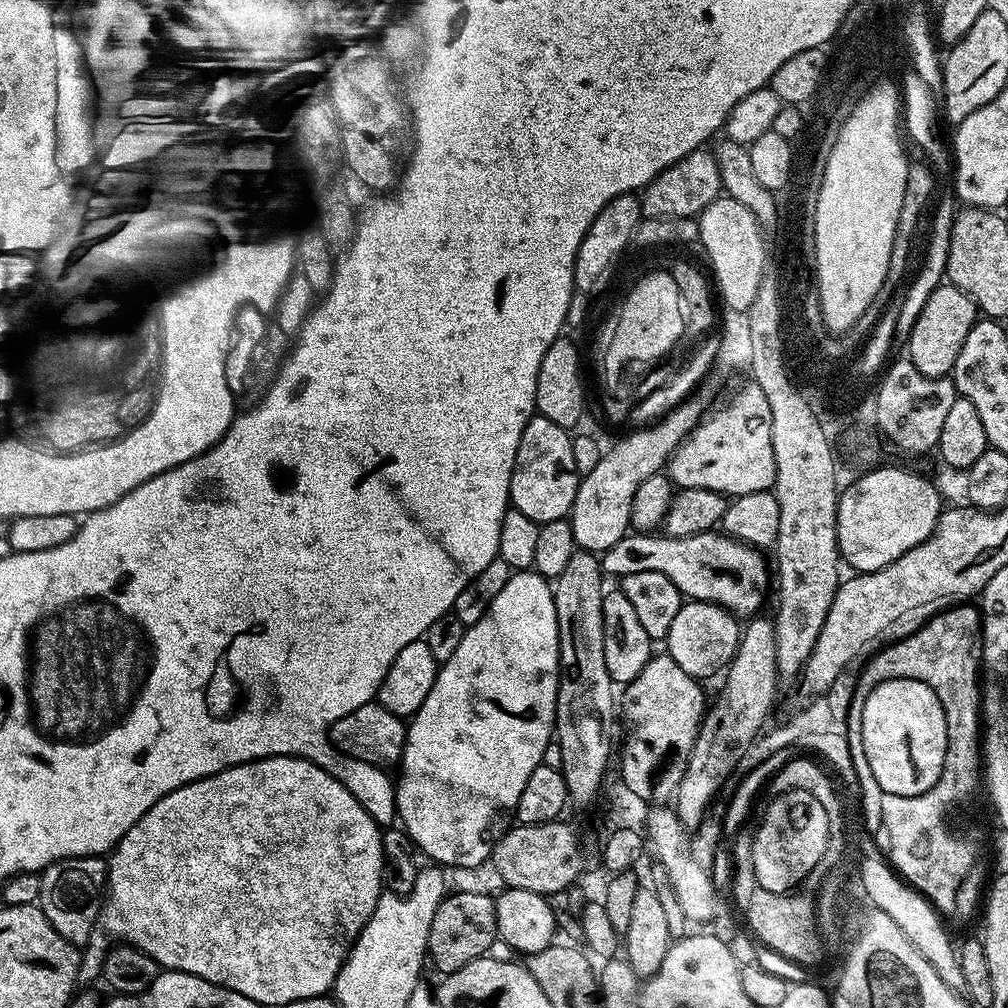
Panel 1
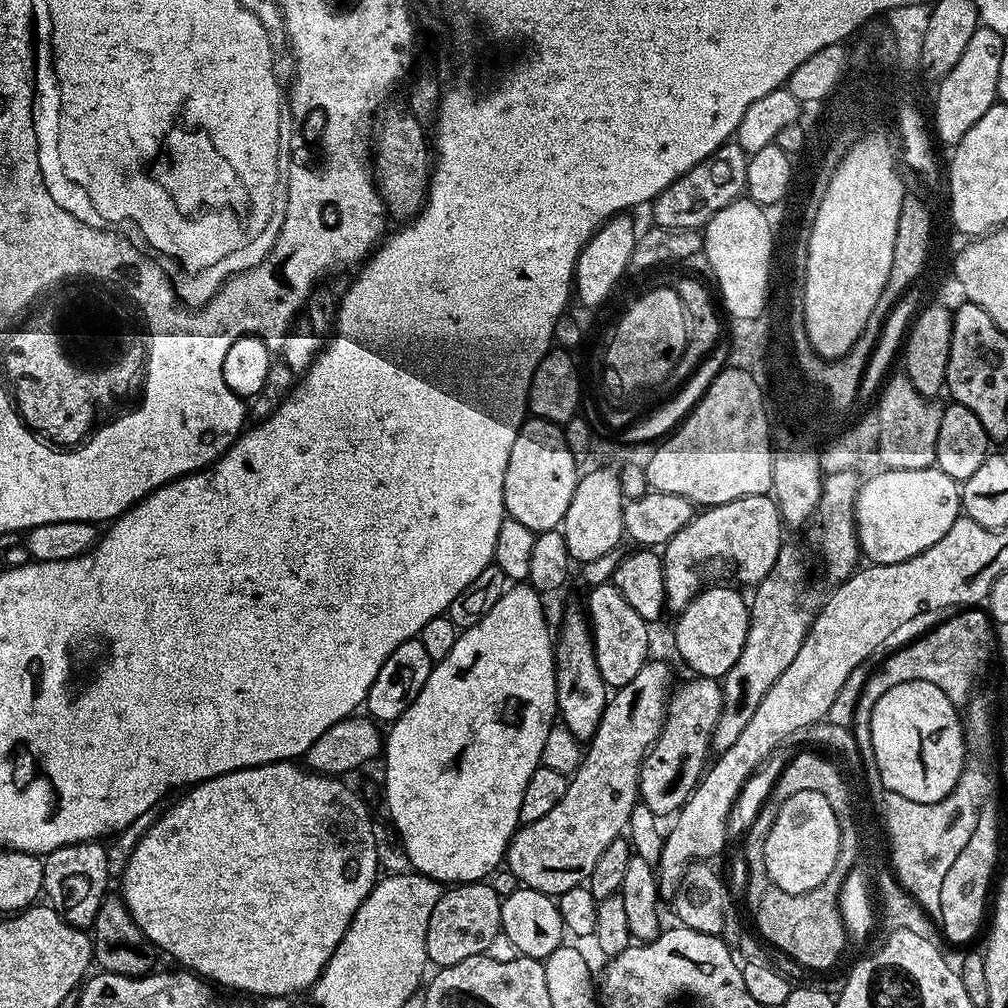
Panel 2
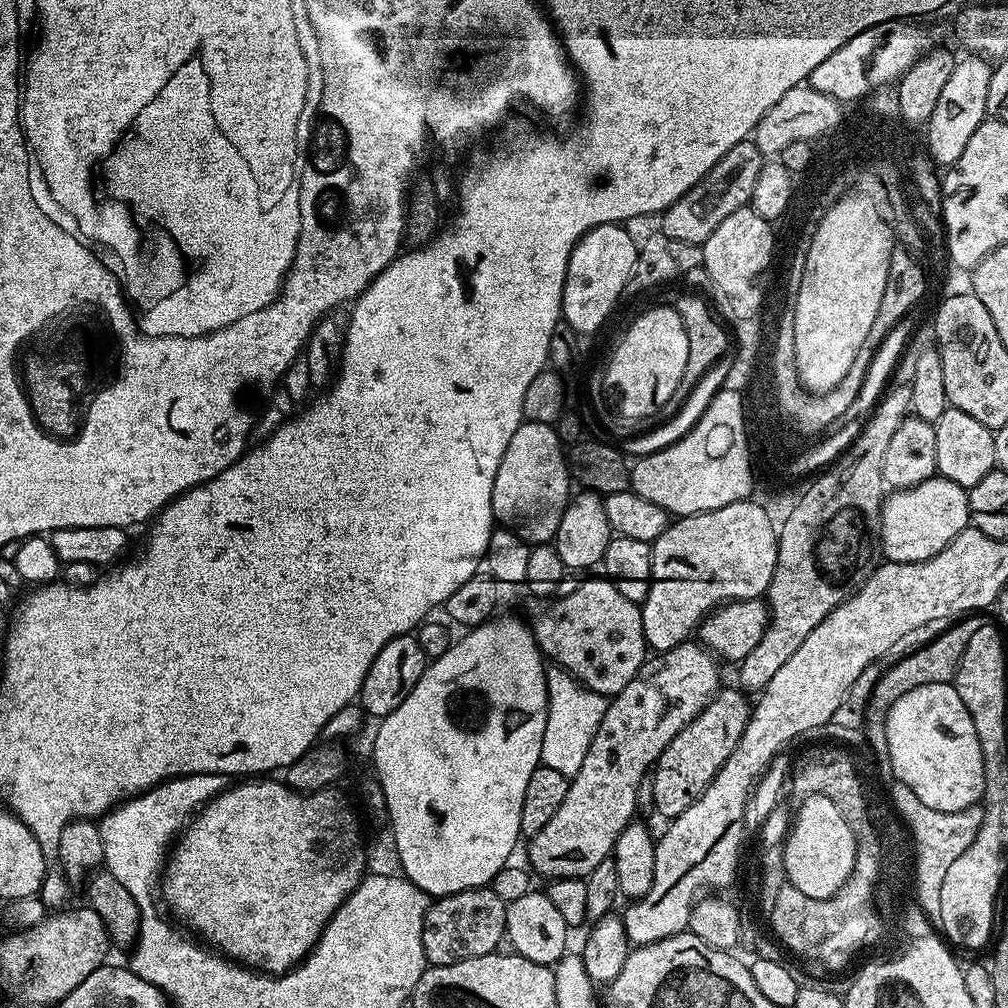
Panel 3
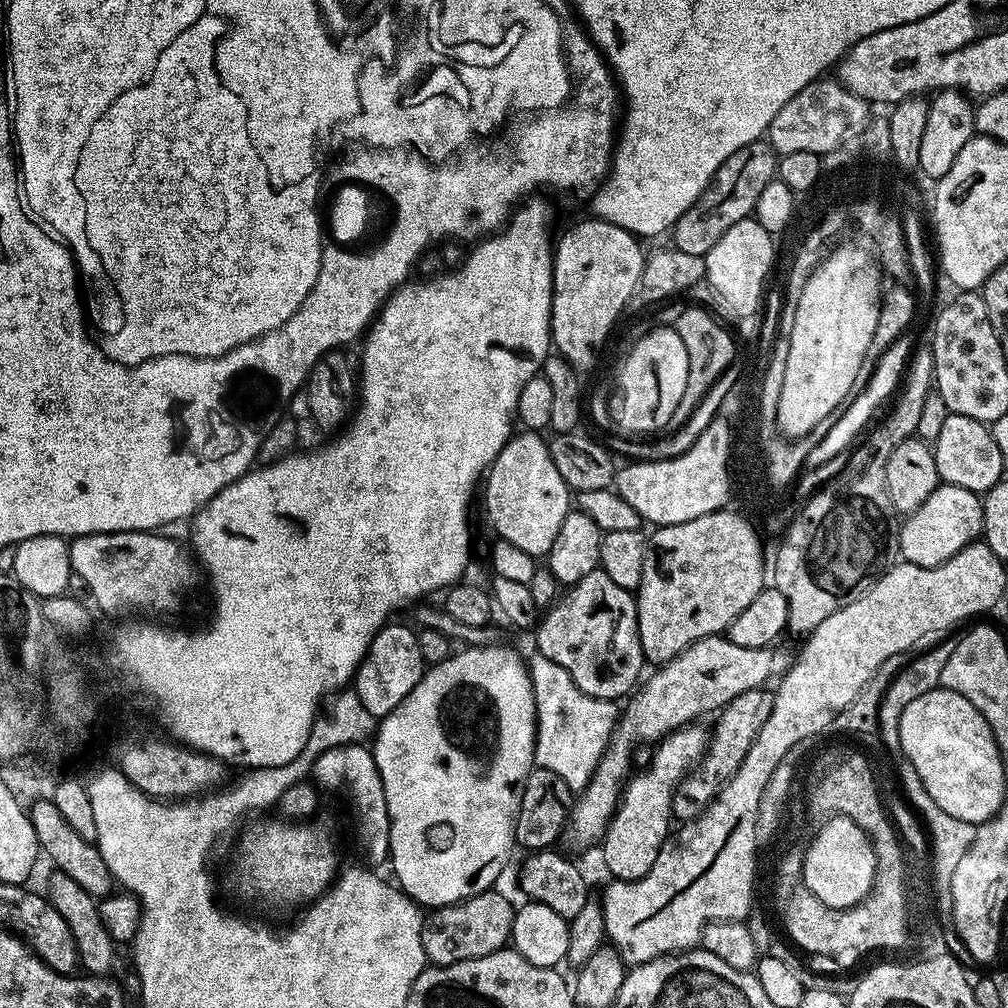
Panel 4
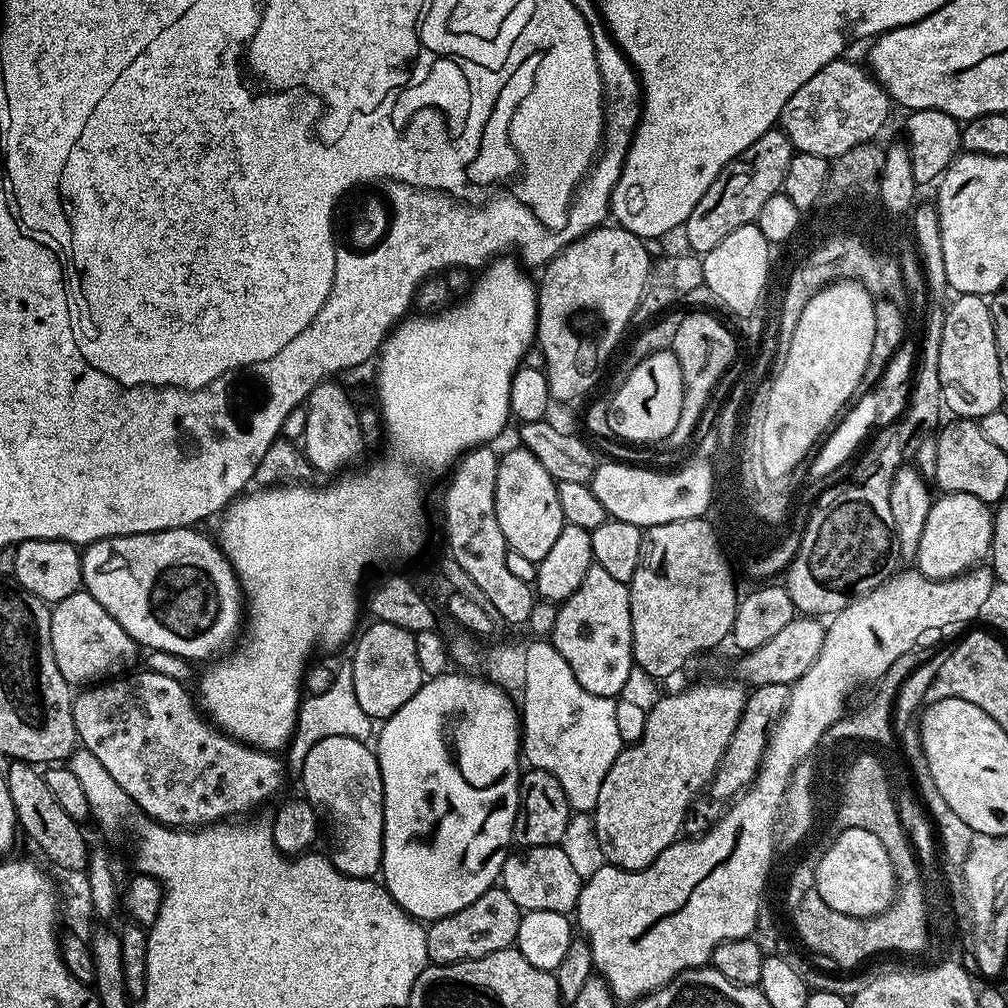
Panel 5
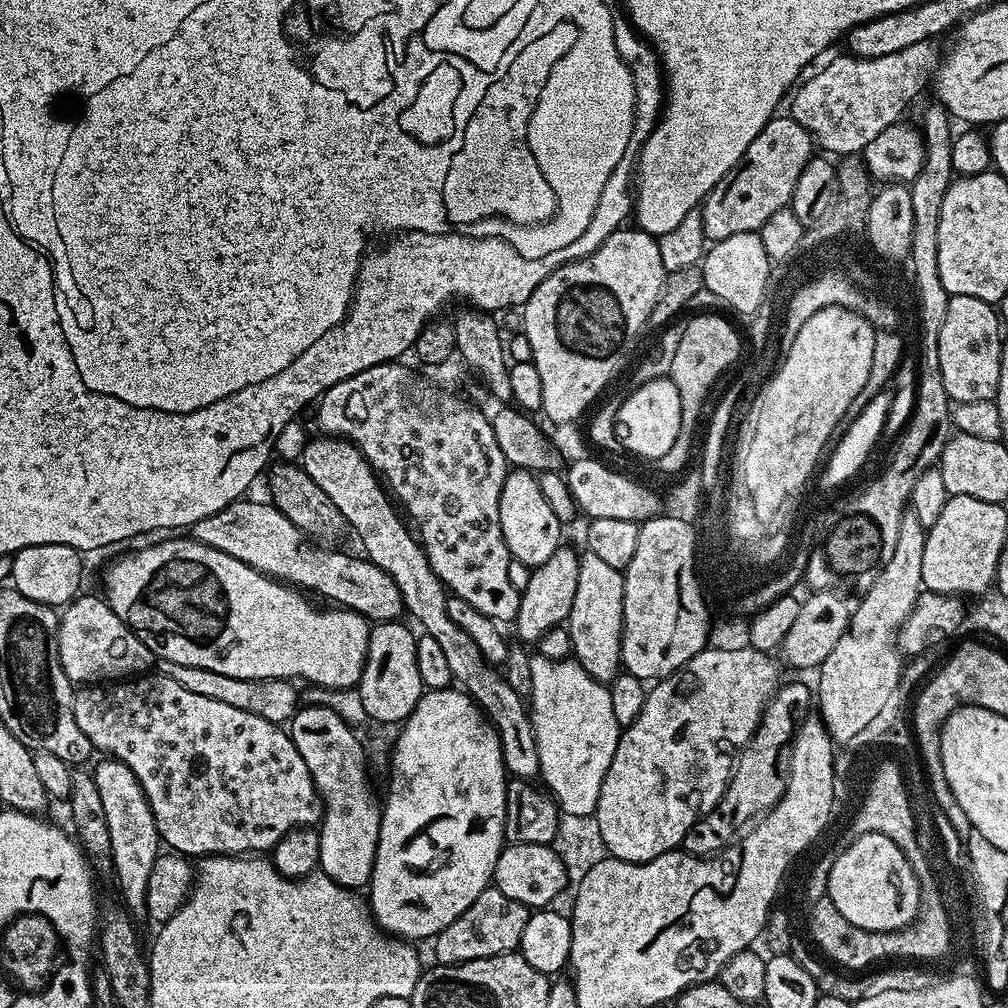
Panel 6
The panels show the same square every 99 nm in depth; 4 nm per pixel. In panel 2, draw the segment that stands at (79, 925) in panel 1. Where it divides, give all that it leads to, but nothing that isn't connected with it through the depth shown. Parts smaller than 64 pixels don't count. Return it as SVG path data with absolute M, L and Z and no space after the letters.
M87 840L81 844L62 846L58 850L49 852L43 857L43 862L43 895L47 903L70 926L91 929L92 923L98 918L98 910L105 896L110 892L107 847L95 840Z

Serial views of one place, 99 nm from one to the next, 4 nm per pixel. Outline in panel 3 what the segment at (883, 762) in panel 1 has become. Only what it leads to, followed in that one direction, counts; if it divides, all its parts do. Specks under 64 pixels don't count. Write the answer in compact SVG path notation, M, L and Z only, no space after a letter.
M955 683L946 684L923 684L916 686L916 692L908 690L903 693L904 700L900 699L900 704L896 704L896 708L890 706L892 710L892 720L888 720L888 744L892 744L892 764L896 764L896 772L900 772L900 776L904 776L904 780L908 780L908 784L912 784L912 788L916 788L916 792L920 792L920 800L929 803L936 810L943 812L961 812L967 808L979 805L984 798L984 759L982 758L982 746L978 734L974 730L974 718L970 718L970 710L966 710L966 702L962 702L962 698L958 698L958 690Z

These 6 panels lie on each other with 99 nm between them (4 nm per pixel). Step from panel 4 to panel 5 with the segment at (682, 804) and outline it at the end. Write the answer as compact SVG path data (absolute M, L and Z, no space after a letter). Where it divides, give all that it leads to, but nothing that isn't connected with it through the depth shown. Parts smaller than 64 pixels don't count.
M761 684L748 692L748 701L744 703L744 713L734 730L734 738L730 738L730 746L726 746L726 754L722 754L722 762L706 789L707 794L701 795L688 807L682 829L685 837L695 838L709 832L724 815L729 803L735 801L751 785L768 748L769 735L788 705L789 691L789 685L786 684Z

